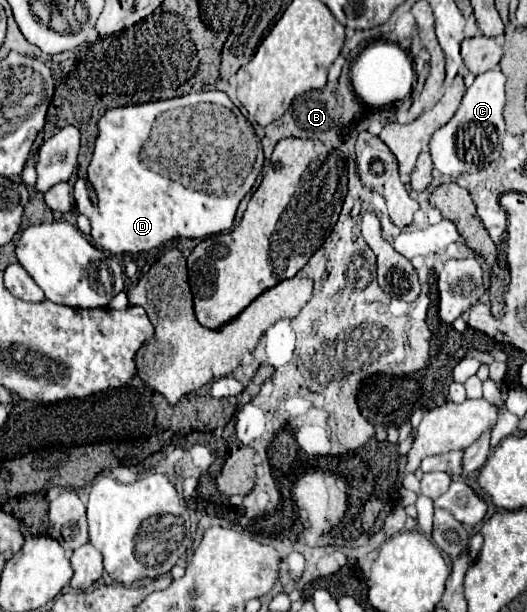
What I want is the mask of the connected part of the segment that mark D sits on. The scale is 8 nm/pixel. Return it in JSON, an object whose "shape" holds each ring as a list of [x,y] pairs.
{"shape":[[[201,90],[201,98],[185,94],[171,100],[113,108],[99,120],[99,136],[89,162],[87,180],[95,192],[93,206],[81,208],[79,198],[75,206],[91,220],[93,242],[111,254],[147,252],[171,238],[205,238],[219,234],[233,226],[239,202],[255,184],[257,152],[259,142],[251,122],[225,92]]]}

